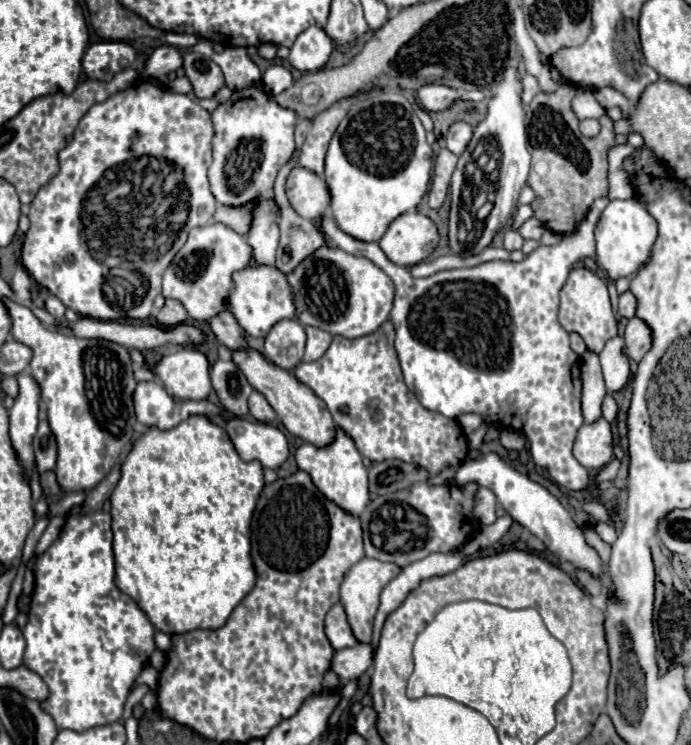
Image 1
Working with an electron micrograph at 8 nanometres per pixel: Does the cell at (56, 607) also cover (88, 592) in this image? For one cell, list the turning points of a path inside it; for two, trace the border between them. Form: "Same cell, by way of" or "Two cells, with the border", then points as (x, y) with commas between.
Same cell, by way of (62, 602), (72, 600)

